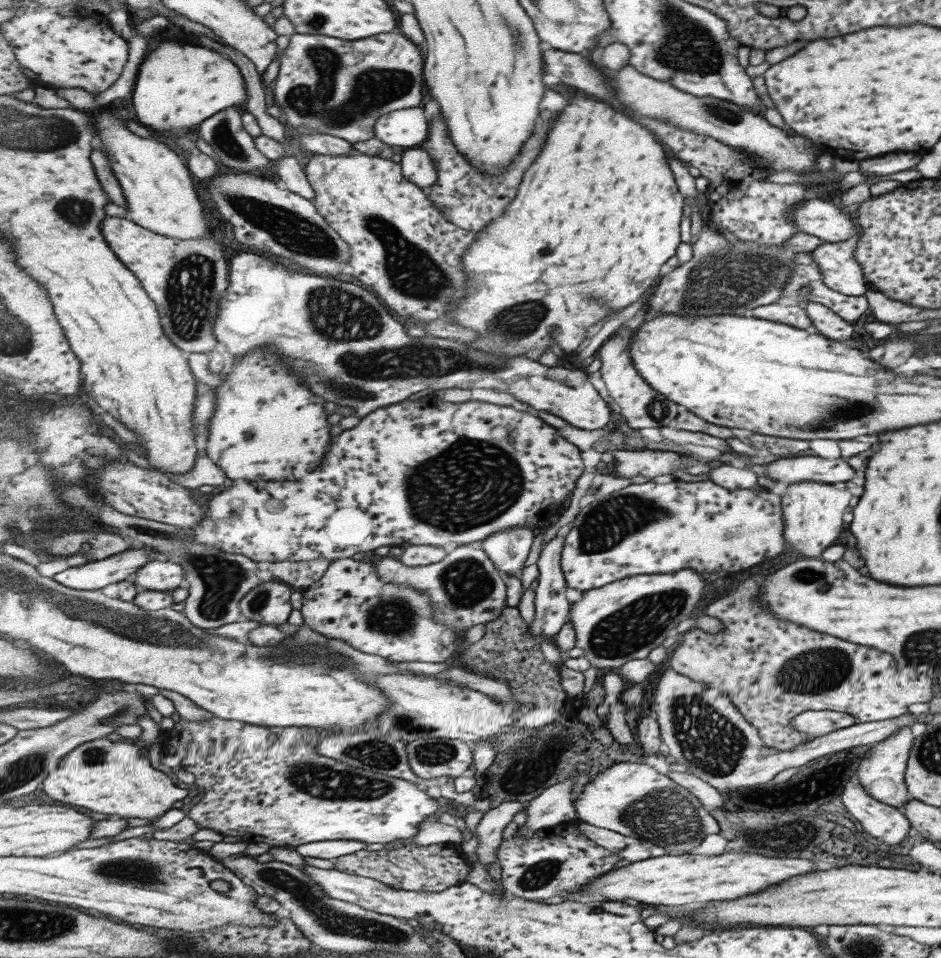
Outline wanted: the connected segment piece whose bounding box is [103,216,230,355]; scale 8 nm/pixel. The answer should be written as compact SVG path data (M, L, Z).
M107 216L107 220L103 222L103 233L113 252L116 252L117 256L136 273L148 295L156 301L157 308L160 309L164 331L173 344L187 354L200 352L209 355L211 350L216 350L215 346L219 344L219 340L213 336L213 328L215 328L217 312L220 312L220 304L217 306L217 302L227 292L230 278L230 264L227 264L221 246L207 238L174 239L142 227L129 217Z

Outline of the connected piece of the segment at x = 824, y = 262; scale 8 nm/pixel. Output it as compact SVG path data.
M853 235L841 242L824 241L811 251L822 283L845 296L861 296L869 289L861 267L853 260L856 242L857 238Z

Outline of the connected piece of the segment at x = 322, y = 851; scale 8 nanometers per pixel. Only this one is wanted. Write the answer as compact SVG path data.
M322 840L321 842L312 842L302 844L297 847L296 852L303 856L338 859L340 856L347 856L361 850L365 850L368 844L356 840Z

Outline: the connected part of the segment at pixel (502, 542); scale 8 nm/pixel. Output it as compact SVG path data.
M528 525L496 532L482 543L484 552L503 575L518 577L528 563L534 540L533 528Z

